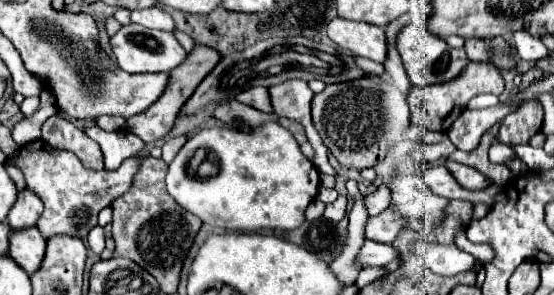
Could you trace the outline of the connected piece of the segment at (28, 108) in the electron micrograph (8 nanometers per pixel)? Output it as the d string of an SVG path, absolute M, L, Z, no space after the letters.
M31 96L31 98L25 98L25 100L23 100L21 112L23 112L25 118L31 118L37 110L39 110L39 96Z

